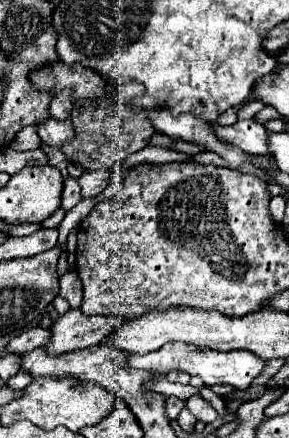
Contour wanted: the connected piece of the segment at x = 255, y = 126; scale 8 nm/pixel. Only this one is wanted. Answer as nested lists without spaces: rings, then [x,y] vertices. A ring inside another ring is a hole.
[[[254,118],[238,120],[232,126],[216,124],[216,130],[218,130],[218,134],[222,134],[222,138],[226,138],[226,142],[238,144],[242,150],[246,150],[250,154],[264,154],[264,156],[270,154],[268,132]]]

